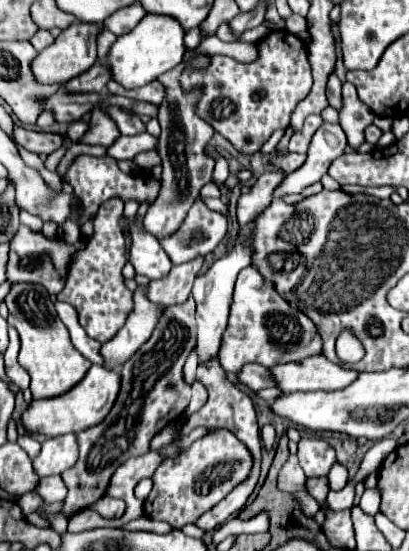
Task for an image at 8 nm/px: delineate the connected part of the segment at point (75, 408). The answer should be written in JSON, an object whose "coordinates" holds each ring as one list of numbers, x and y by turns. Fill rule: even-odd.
{"coordinates":[[92,364,92,368,86,372,86,378,82,378,82,382,74,386,74,390,68,390,58,398,32,400,28,408,22,412,20,422,26,434,44,434,46,438,56,438,68,432,78,434,80,430,86,430,106,418,118,396,118,390,120,390,120,374,106,370,100,364]]}

